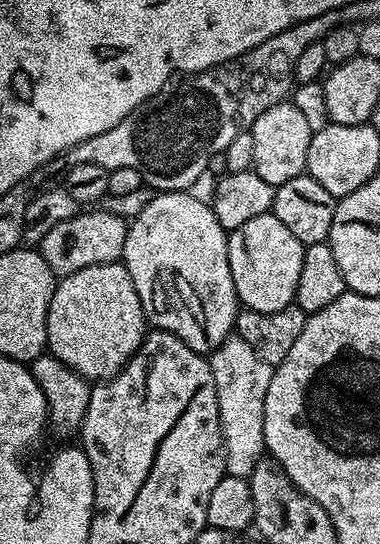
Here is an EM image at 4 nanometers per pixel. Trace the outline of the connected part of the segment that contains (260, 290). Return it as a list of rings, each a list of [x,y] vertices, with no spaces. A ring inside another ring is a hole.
[[[272,211],[259,214],[259,218],[251,218],[251,222],[243,222],[243,226],[228,233],[228,238],[231,278],[235,282],[238,301],[245,308],[274,312],[296,301],[306,245],[301,244]]]

